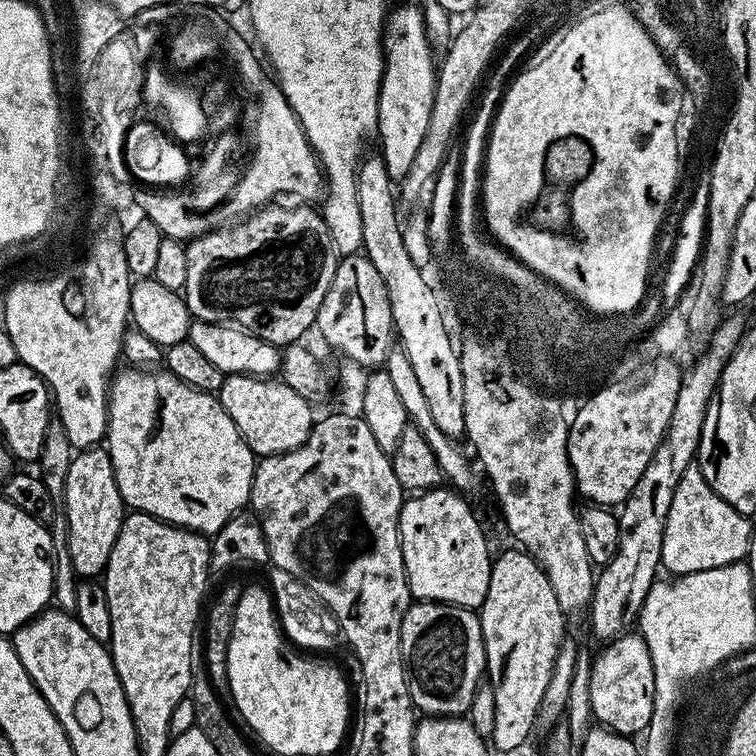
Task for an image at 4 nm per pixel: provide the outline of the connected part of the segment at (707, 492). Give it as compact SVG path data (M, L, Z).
M694 462L675 488L666 530L663 531L661 567L681 577L741 563L748 555L750 538L754 535L751 519L734 510L702 477L699 463Z

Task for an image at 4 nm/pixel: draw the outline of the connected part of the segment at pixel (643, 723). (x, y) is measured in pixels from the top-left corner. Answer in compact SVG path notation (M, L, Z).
M638 634L620 637L607 645L604 653L597 655L592 661L592 677L590 678L590 702L593 717L603 727L611 732L618 732L621 736L635 737L635 732L643 733L647 729L654 714L654 666L650 658L650 650L646 642Z

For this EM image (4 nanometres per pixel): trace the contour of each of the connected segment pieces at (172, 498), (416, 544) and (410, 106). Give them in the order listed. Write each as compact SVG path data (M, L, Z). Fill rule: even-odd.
M131 366L125 367L125 369L125 372L117 371L110 381L108 430L106 433L106 447L114 466L114 478L118 482L120 497L124 499L124 503L129 509L157 516L166 524L175 524L177 528L186 528L189 532L215 534L218 530L222 530L222 526L226 526L226 522L231 516L237 515L243 509L240 507L243 504L245 507L249 503L252 494L252 479L258 463L252 447L242 438L238 426L234 426L230 414L226 414L226 410L213 393L203 392L194 386L186 386L186 382L174 378L174 374L170 374L167 370L141 370Z
M441 486L433 488L431 492L422 492L405 499L404 505L400 507L400 545L402 546L402 558L404 559L404 573L408 575L408 591L412 593L417 601L433 600L435 604L452 604L455 608L479 609L480 603L486 598L486 590L490 586L490 574L492 573L493 557L488 556L488 540L472 513L472 508L464 500L465 497L459 491L449 490Z
M412 6L412 8L396 8L387 13L386 23L384 25L384 80L380 83L380 105L378 106L378 118L380 119L378 125L378 137L380 136L380 148L378 148L379 155L384 158L384 165L390 174L393 182L400 182L414 163L414 156L418 152L418 148L422 145L423 138L426 137L427 127L430 126L431 110L434 106L436 82L438 75L438 60L432 57L434 53L434 46L428 41L428 31L424 29L424 14L419 7Z

